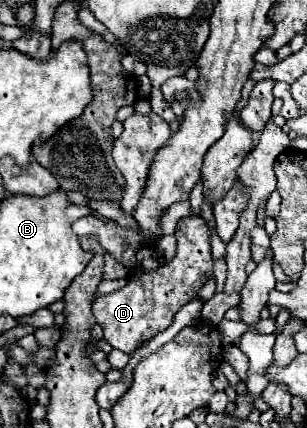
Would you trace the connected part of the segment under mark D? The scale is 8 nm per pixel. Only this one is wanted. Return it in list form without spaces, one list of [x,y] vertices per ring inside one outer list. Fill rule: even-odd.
[[[187,216],[179,222],[177,238],[177,256],[163,264],[157,272],[135,274],[127,286],[97,296],[93,302],[93,314],[97,324],[103,328],[105,340],[123,352],[135,352],[137,346],[157,332],[163,332],[173,322],[173,316],[181,306],[191,302],[199,288],[213,278],[213,258],[211,258],[211,228],[201,216]]]

